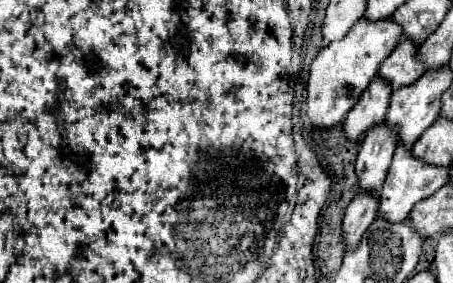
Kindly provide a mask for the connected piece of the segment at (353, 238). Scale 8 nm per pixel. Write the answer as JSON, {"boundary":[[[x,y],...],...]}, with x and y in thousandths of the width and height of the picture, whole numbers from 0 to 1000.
{"boundary":[[[781,693],[773,728],[764,735],[764,756],[755,777],[755,841],[759,841],[759,862],[768,883],[790,876],[799,827],[830,777],[826,742],[834,742],[834,693],[826,693],[826,700]]]}

